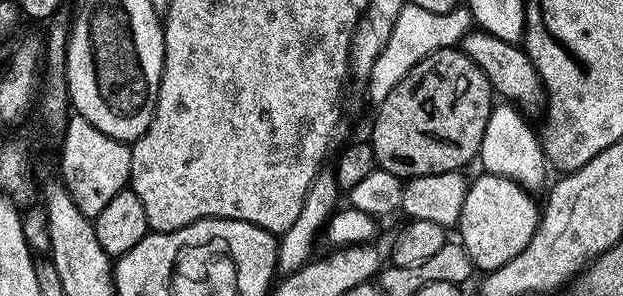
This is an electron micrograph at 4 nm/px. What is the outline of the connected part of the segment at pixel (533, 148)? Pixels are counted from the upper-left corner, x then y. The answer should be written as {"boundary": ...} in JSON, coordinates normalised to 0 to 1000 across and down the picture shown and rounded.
{"boundary":[[[796,348],[788,372],[788,395],[778,426],[778,453],[772,466],[767,551],[775,551],[774,578],[790,595],[817,601],[848,642],[860,642],[878,608],[881,544],[872,524],[867,463],[846,422],[835,368],[825,348]]]}

